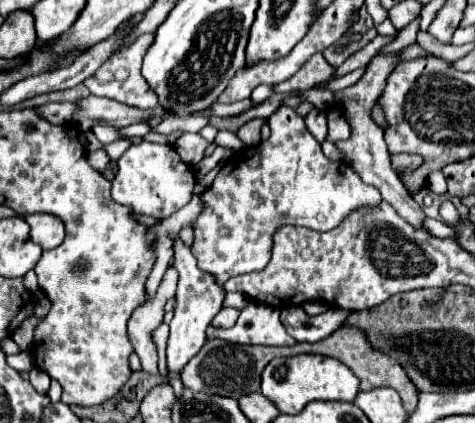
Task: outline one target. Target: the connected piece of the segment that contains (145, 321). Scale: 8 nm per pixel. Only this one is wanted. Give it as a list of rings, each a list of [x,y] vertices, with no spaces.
[[[171,267],[165,273],[155,299],[149,299],[129,319],[129,337],[131,337],[131,343],[135,347],[135,353],[141,357],[143,369],[149,375],[159,375],[159,369],[157,369],[157,351],[155,351],[155,345],[151,341],[151,331],[161,325],[163,313],[165,313],[163,305],[165,305],[167,297],[175,297],[175,287],[177,287],[177,271]]]

